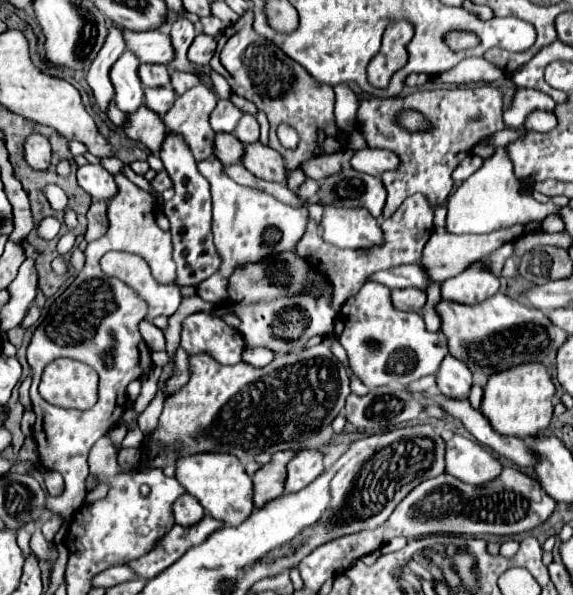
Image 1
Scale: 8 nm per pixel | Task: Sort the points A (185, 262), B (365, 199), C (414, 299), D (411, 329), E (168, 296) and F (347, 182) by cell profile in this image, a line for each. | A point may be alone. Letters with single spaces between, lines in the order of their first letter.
A
B F
C
D
E

